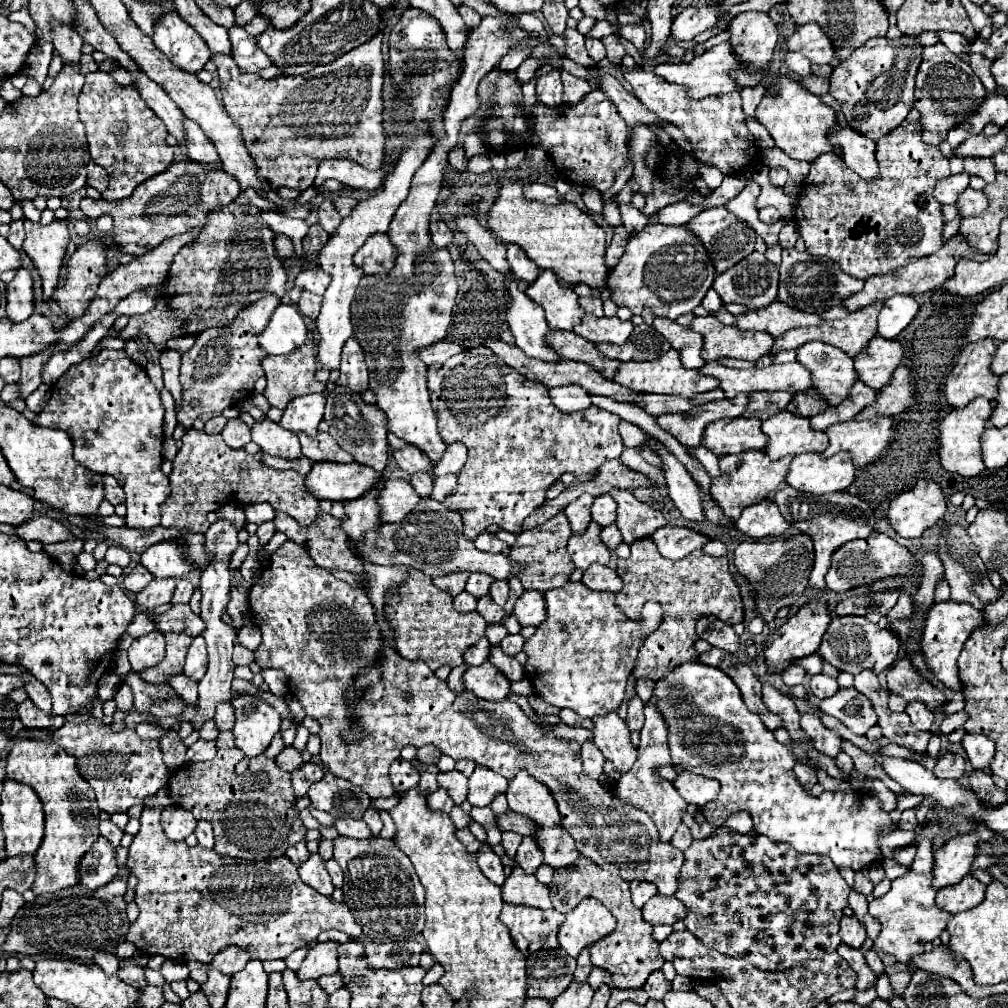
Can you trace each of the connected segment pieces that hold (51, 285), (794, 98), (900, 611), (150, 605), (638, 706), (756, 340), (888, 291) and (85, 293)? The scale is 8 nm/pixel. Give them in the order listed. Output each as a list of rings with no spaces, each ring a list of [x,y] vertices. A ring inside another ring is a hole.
[[[24,219],[24,229],[26,229],[26,239],[22,249],[30,255],[36,269],[40,271],[44,285],[44,299],[50,299],[58,283],[58,273],[62,259],[66,255],[66,245],[70,241],[68,227],[64,221],[42,225]]]
[[[778,77],[774,85],[770,85],[770,89],[778,89],[778,95],[766,95],[760,101],[756,119],[770,131],[776,147],[780,147],[788,157],[806,163],[812,163],[822,153],[836,153],[838,157],[842,157],[840,151],[836,151],[836,147],[828,143],[828,133],[836,125],[836,111],[832,107],[824,105],[820,97],[802,89],[794,77]]]
[[[902,593],[898,597],[898,603],[888,611],[888,623],[896,621],[896,619],[906,619],[912,615],[912,597],[908,593]]]
[[[152,579],[150,585],[136,595],[136,603],[142,605],[146,611],[154,611],[156,607],[170,603],[174,587],[176,579]]]
[[[634,697],[628,705],[628,719],[626,719],[630,731],[640,731],[642,729],[642,725],[644,725],[642,709],[644,709],[644,703],[638,697]]]
[[[694,317],[688,325],[692,331],[698,331],[704,337],[702,359],[718,361],[722,357],[758,361],[762,355],[770,353],[774,337],[768,333],[756,331],[740,331],[738,327],[724,325],[716,317]]]
[[[956,235],[952,237],[940,251],[936,251],[934,255],[926,257],[926,259],[918,259],[918,261],[912,261],[908,263],[906,267],[900,267],[898,271],[894,273],[888,273],[888,275],[876,275],[872,279],[866,279],[864,281],[864,289],[850,295],[848,299],[844,299],[844,307],[846,311],[858,311],[860,307],[866,307],[874,301],[886,301],[894,295],[914,295],[914,293],[926,293],[926,291],[932,291],[936,289],[938,285],[942,285],[944,281],[948,281],[952,275],[954,275],[954,267],[960,259],[974,259],[974,261],[984,261],[984,257],[990,257],[990,255],[982,255],[982,253],[976,253],[968,247],[968,243],[964,241],[964,237]]]
[[[86,241],[76,247],[64,265],[68,267],[66,281],[54,291],[52,299],[70,319],[76,319],[94,299],[102,277],[106,277],[106,251],[100,241]]]

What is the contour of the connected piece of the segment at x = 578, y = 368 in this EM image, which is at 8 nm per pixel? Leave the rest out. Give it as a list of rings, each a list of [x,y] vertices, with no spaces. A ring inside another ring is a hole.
[[[488,339],[488,341],[484,341],[484,345],[488,345],[500,359],[504,359],[506,365],[514,367],[516,371],[520,371],[520,373],[526,375],[528,379],[536,379],[536,381],[544,383],[544,385],[550,387],[550,389],[552,389],[552,387],[562,387],[562,385],[576,383],[576,385],[582,385],[590,395],[604,395],[604,397],[612,397],[614,401],[632,401],[632,399],[636,399],[636,397],[640,397],[640,395],[628,391],[626,387],[620,387],[618,383],[604,379],[598,371],[594,371],[594,369],[588,367],[586,363],[576,363],[576,361],[566,361],[566,359],[558,359],[556,363],[548,363],[546,359],[532,359],[532,357],[524,355],[524,351],[520,351],[518,347],[508,345],[508,343],[500,341],[500,339]]]

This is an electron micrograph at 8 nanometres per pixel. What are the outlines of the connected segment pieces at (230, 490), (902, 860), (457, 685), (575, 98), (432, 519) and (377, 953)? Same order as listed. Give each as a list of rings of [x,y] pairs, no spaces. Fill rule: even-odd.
[[[190,429],[182,437],[182,443],[182,449],[172,461],[172,495],[160,507],[164,527],[204,533],[210,527],[206,515],[218,511],[226,503],[270,503],[274,511],[294,517],[304,527],[312,525],[320,515],[318,499],[308,489],[302,489],[302,477],[296,471],[278,471],[268,467],[260,455],[248,455],[244,449],[230,449],[222,435],[206,435],[204,431]]]
[[[910,845],[910,847],[904,847],[904,849],[898,849],[896,851],[896,863],[900,865],[910,865],[914,861],[914,855],[916,855],[916,847]]]
[[[460,665],[460,667],[454,667],[452,669],[452,675],[448,677],[448,685],[452,691],[462,691],[464,689],[464,679],[462,679],[462,671],[466,671],[466,665]]]
[[[562,71],[562,83],[564,83],[562,99],[564,99],[564,103],[570,103],[570,105],[580,103],[580,99],[584,99],[584,95],[588,95],[592,91],[592,87],[586,79],[574,77],[572,73],[566,73],[566,71]]]
[[[420,499],[420,503],[400,523],[386,523],[376,531],[368,531],[368,535],[364,535],[364,539],[360,541],[360,555],[376,565],[414,567],[428,577],[448,575],[456,571],[476,571],[486,573],[494,579],[508,579],[516,571],[508,555],[478,551],[470,539],[464,539],[460,515],[446,509],[434,499]]]
[[[418,941],[366,943],[366,955],[370,957],[370,965],[374,969],[382,969],[388,965],[392,965],[394,969],[418,965],[422,953],[424,953],[424,947]]]

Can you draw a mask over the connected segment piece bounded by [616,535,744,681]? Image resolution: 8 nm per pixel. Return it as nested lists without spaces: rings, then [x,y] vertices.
[[[646,535],[644,539],[636,539],[636,543],[630,545],[628,559],[618,559],[616,573],[624,581],[622,591],[616,595],[616,607],[624,615],[638,617],[642,605],[648,599],[656,599],[664,607],[664,621],[660,629],[652,637],[648,637],[640,647],[636,667],[632,671],[636,679],[646,677],[658,681],[680,663],[696,661],[694,643],[700,639],[696,635],[696,619],[712,615],[732,625],[744,621],[742,595],[736,581],[732,579],[726,557],[710,557],[696,549],[680,561],[664,559],[656,551],[652,539],[648,539]]]

